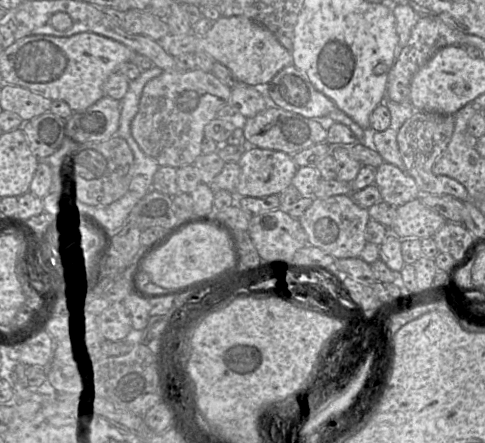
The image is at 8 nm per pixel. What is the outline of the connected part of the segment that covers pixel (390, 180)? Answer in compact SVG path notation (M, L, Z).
M386 162L376 169L374 184L381 200L394 207L412 201L421 194L416 181L406 171Z

